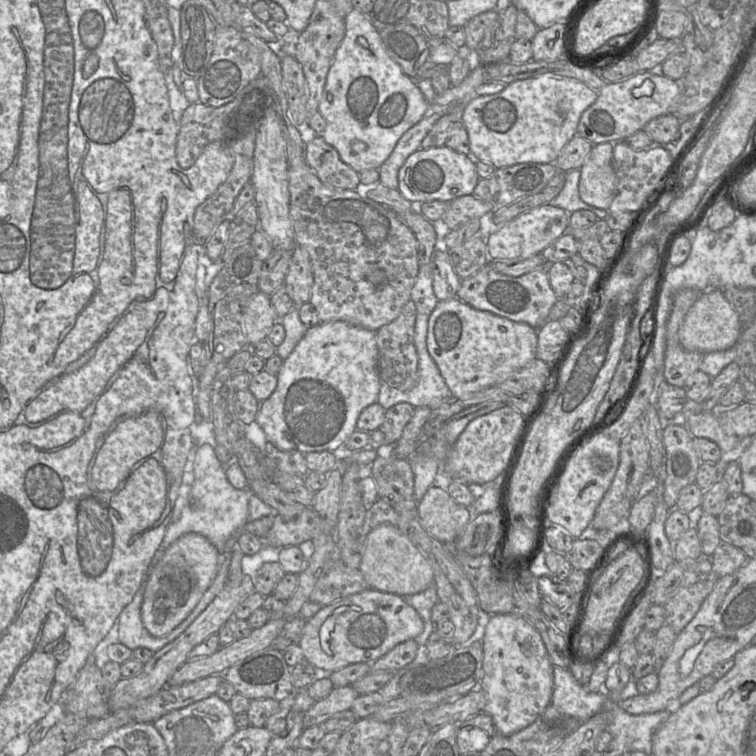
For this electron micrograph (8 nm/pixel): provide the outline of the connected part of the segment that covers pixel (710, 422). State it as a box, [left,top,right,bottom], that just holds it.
[687,411,741,454]

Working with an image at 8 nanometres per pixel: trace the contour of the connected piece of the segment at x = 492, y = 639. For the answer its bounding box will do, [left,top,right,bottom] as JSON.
[477,614,554,735]

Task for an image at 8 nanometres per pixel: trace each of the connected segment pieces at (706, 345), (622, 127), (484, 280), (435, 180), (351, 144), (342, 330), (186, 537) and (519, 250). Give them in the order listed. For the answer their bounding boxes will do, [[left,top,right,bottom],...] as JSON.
[[678,289,741,354],[577,71,680,145],[456,264,558,329],[397,145,479,205],[318,8,487,173],[257,321,381,451],[141,533,220,636],[486,203,569,260]]

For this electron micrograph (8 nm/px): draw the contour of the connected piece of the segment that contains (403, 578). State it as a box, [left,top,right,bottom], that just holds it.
[359,524,434,597]

